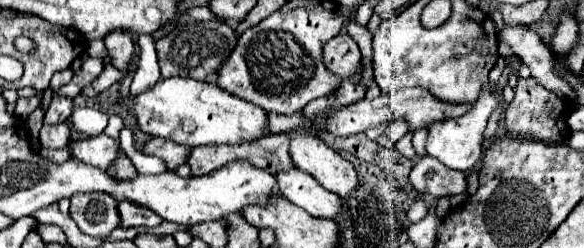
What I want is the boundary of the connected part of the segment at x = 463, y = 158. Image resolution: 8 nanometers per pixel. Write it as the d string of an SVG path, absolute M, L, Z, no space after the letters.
M485 92L485 96L481 96L481 100L477 100L477 104L473 104L473 108L467 114L453 120L431 124L429 140L427 140L427 154L441 160L445 166L453 170L473 170L483 156L483 130L487 126L489 116L495 112L495 108L497 108L497 98Z

